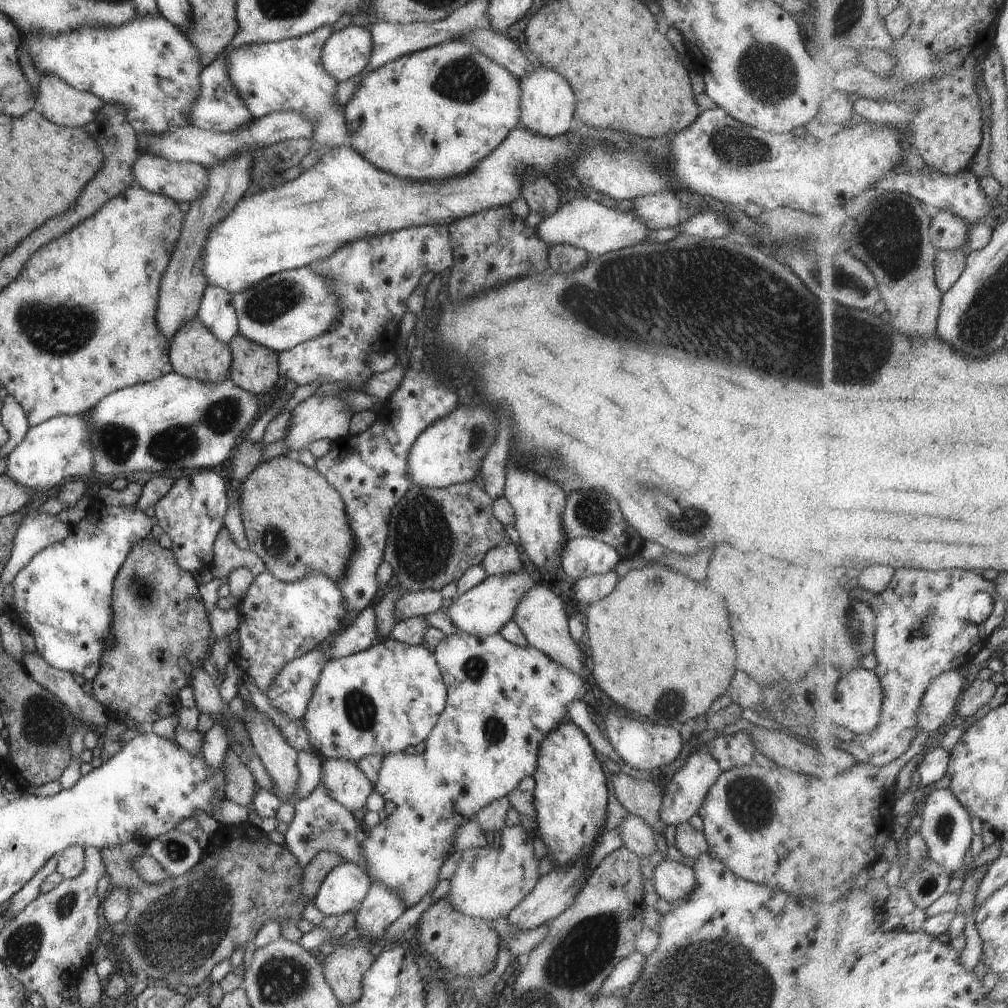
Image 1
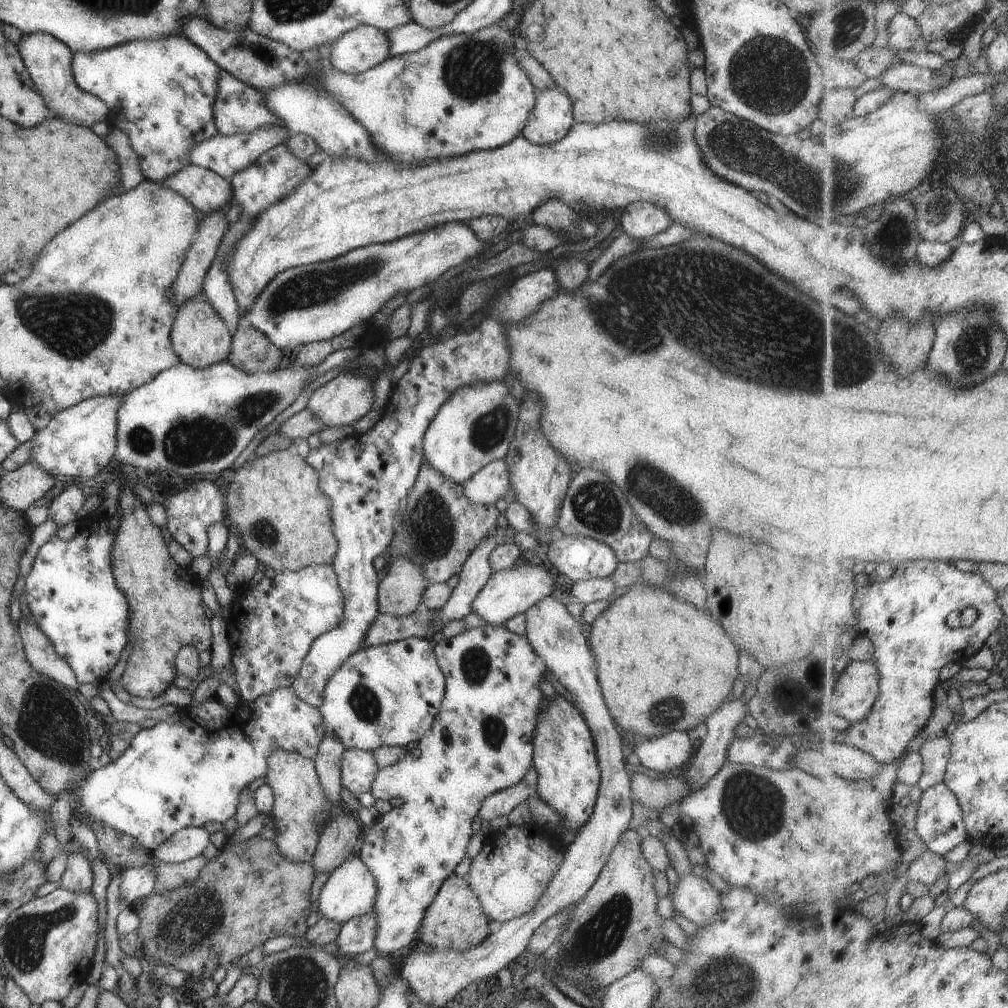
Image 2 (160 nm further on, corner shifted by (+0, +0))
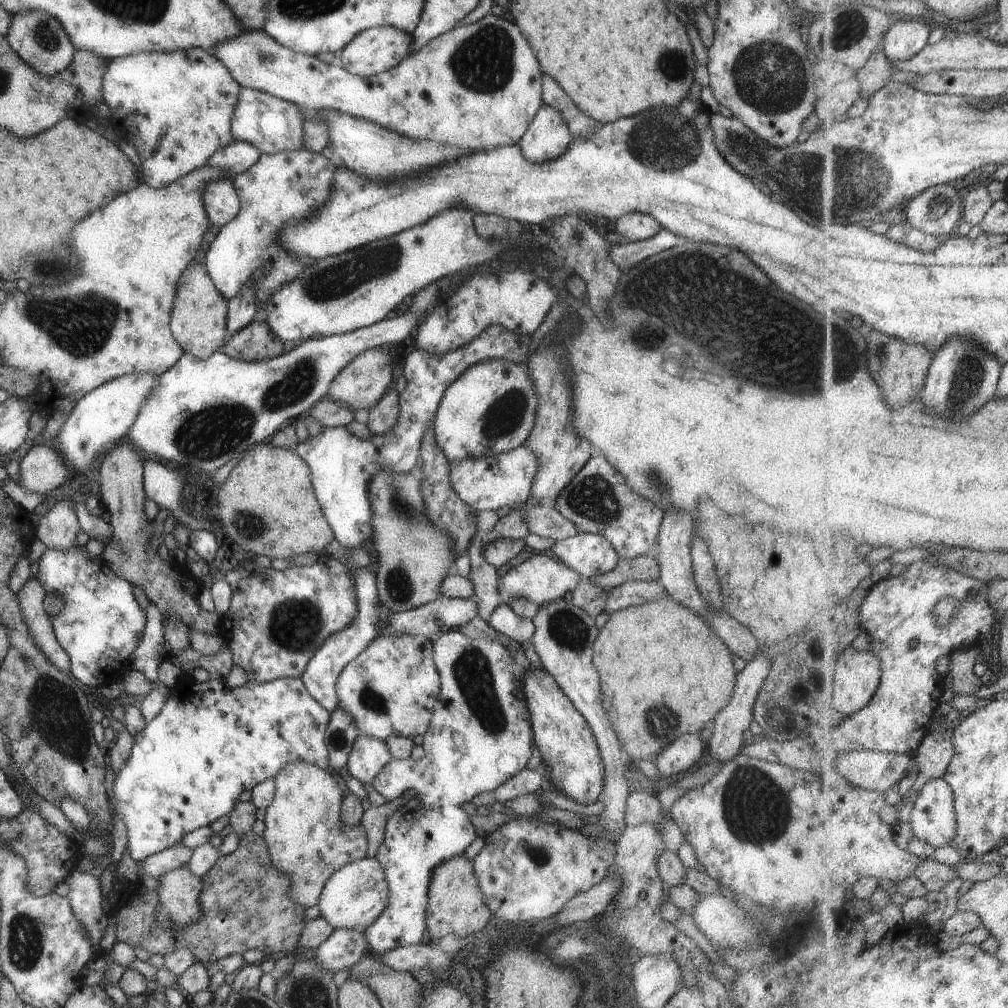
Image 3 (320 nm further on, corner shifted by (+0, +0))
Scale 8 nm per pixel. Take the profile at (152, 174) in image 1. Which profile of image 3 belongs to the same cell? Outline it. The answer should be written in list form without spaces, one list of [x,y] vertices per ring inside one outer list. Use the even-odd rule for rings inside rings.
[[[229,178],[205,185],[202,189],[202,201],[208,222],[218,228],[233,220],[240,207],[232,179]]]

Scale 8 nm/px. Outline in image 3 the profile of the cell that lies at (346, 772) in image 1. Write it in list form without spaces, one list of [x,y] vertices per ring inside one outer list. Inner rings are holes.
[[[357,735],[346,760],[347,772],[361,784],[370,783],[391,758],[384,740]]]

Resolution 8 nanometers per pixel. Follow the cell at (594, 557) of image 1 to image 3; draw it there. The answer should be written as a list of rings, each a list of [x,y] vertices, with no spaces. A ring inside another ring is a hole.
[[[581,531],[555,541],[548,552],[576,570],[583,579],[610,571],[618,561],[618,554],[606,538]]]

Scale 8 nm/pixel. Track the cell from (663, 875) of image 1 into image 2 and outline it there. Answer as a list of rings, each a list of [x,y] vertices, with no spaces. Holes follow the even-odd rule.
[[[692,873],[687,875],[679,875],[679,882],[677,882],[677,888],[675,888],[675,892],[673,892],[673,897],[669,896],[668,898],[673,902],[674,913],[683,916],[689,922],[693,922],[697,927],[702,927],[703,925],[708,925],[714,921],[716,917],[717,911],[720,908],[720,894],[711,884],[709,884],[705,879],[702,879]]]

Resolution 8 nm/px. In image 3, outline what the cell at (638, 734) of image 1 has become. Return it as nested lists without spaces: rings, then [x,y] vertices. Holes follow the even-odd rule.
[[[697,733],[682,734],[659,751],[653,760],[658,774],[669,778],[691,768],[703,754],[705,743]]]

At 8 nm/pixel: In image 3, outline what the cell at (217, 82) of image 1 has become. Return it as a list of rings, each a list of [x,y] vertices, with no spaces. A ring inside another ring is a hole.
[[[241,87],[237,104],[230,118],[230,133],[235,141],[252,144],[260,153],[277,154],[279,151],[298,151],[302,148],[301,111],[298,105],[272,94]]]

